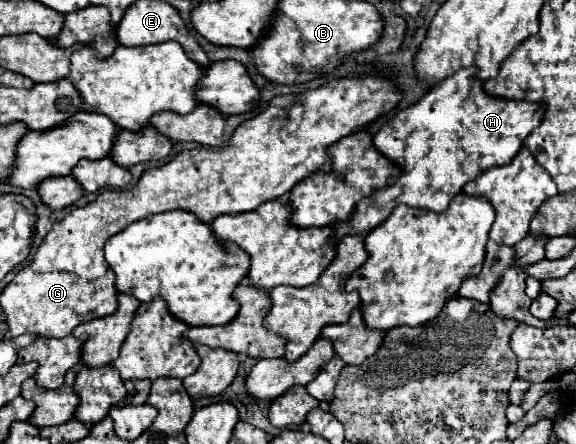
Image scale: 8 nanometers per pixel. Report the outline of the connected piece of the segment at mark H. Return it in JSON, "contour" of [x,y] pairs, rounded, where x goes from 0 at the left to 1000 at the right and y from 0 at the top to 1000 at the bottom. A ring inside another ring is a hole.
{"contour":[[[826,146],[767,178],[726,232],[691,250],[649,304],[653,336],[698,376],[696,390],[684,417],[656,426],[632,448],[611,498],[583,502],[580,538],[656,511],[694,457],[757,480],[771,475],[813,408],[858,372],[875,372],[892,358],[920,295],[941,277],[944,245],[941,232],[844,214],[837,182],[830,182]]]}

